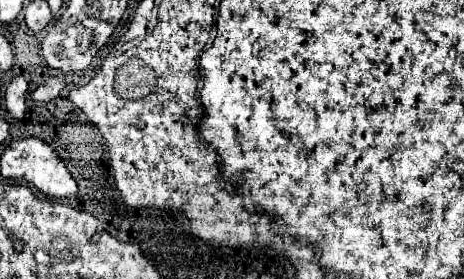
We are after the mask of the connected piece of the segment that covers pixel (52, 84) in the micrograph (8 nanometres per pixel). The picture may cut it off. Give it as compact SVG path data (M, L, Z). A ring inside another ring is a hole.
M49 77L45 83L41 83L35 91L30 92L30 96L35 102L48 103L59 96L61 89L65 87L63 79L57 79L57 77Z

